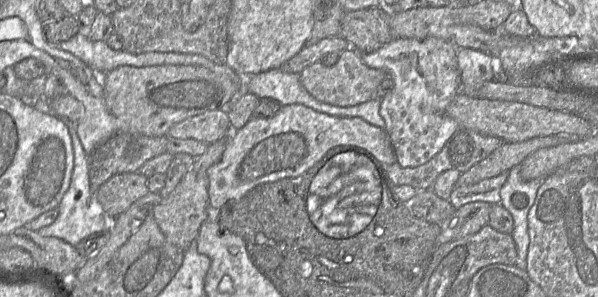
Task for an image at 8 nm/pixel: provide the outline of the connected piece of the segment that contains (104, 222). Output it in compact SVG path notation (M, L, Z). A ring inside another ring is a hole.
M64 120L67 124L72 138L74 151L74 169L70 187L64 194L60 204L57 207L58 218L49 226L40 228L37 232L46 237L56 237L76 246L83 239L101 232L108 231L111 228L111 220L98 202L96 195L92 193L88 175L88 154L84 151L79 137L76 133L75 123Z

